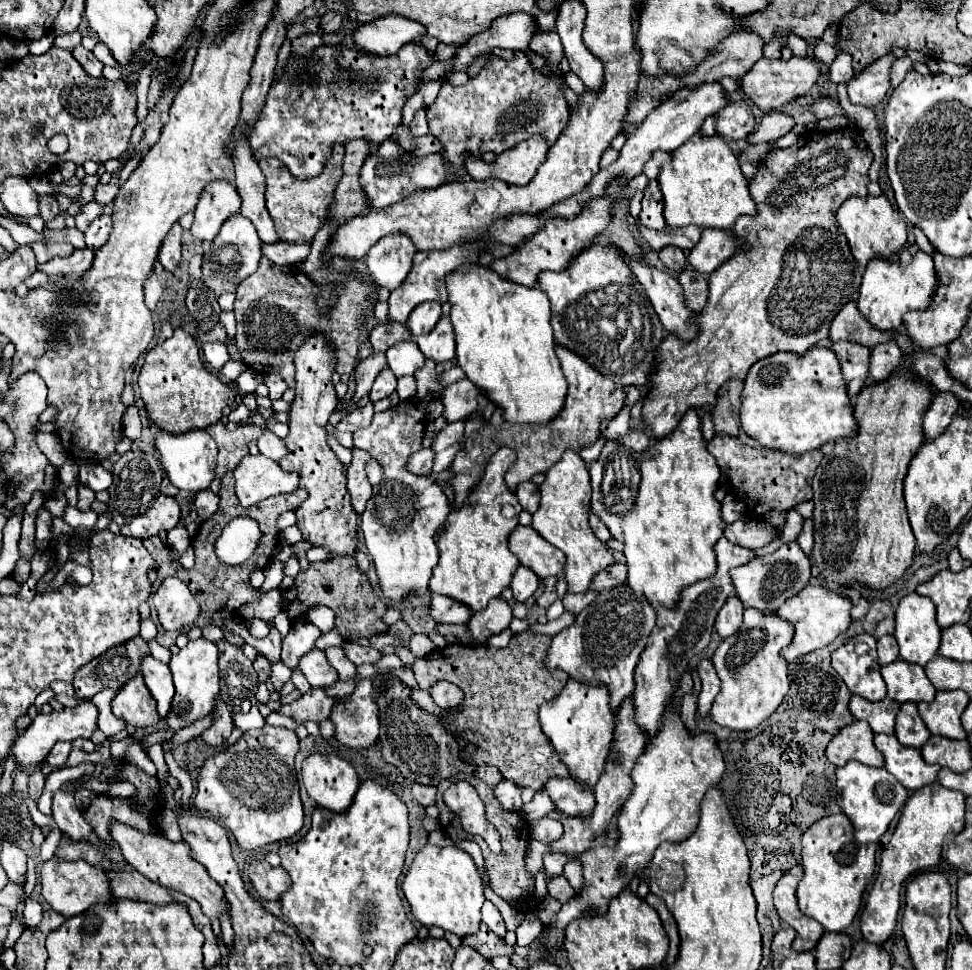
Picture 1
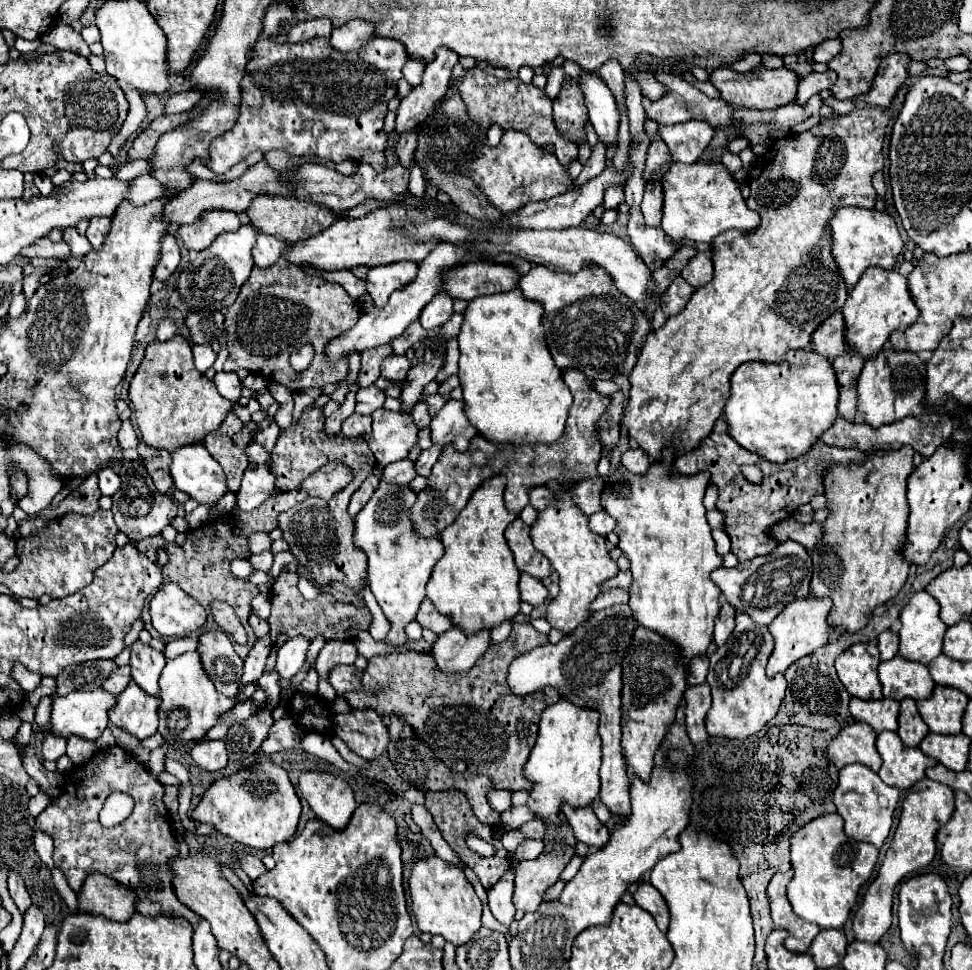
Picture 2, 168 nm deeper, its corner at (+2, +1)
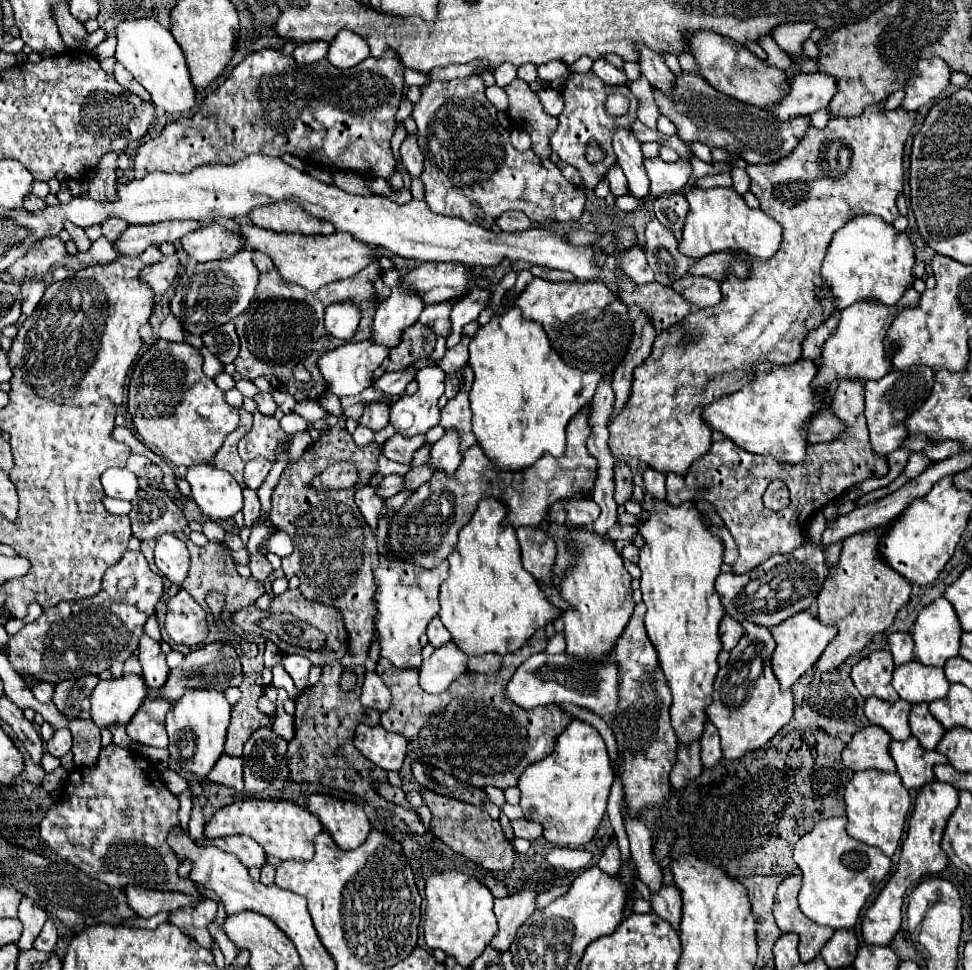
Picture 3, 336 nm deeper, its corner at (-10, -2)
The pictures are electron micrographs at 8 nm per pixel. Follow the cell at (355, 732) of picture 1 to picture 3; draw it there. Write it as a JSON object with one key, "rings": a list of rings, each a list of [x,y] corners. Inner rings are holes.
{"rings":[[[360,724],[356,728],[354,744],[370,762],[374,762],[384,770],[394,770],[394,772],[402,768],[408,752],[408,742],[404,740],[404,736],[386,732],[380,724],[374,728]]]}

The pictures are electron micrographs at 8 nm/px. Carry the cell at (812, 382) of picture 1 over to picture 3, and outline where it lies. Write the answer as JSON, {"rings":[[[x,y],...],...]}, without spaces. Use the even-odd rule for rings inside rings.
{"rings":[[[798,360],[788,365],[776,365],[771,362],[757,364],[754,378],[748,386],[740,388],[730,396],[722,396],[710,402],[708,406],[704,406],[702,416],[712,430],[722,432],[740,448],[754,454],[774,456],[788,464],[796,464],[804,460],[806,454],[804,426],[816,412],[816,392],[812,388],[812,380],[816,374],[816,364],[808,360]]]}

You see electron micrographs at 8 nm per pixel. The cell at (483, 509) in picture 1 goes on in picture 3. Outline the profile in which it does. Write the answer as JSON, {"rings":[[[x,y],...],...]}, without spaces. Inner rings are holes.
{"rings":[[[494,498],[482,500],[472,520],[460,530],[456,550],[448,556],[450,576],[440,586],[438,618],[442,620],[446,630],[452,634],[452,642],[466,656],[484,656],[488,652],[496,652],[504,656],[506,652],[514,652],[532,638],[532,632],[546,628],[548,622],[554,622],[562,614],[556,606],[548,602],[548,598],[540,590],[534,576],[522,568],[516,532],[512,526],[504,526],[504,516],[506,516],[504,504],[498,504],[498,500]]]}

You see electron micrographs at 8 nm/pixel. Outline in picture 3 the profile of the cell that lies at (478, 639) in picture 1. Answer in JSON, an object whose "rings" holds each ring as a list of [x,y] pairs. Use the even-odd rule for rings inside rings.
{"rings":[[[448,642],[434,650],[434,654],[420,666],[420,688],[428,694],[444,692],[466,670],[468,656]]]}

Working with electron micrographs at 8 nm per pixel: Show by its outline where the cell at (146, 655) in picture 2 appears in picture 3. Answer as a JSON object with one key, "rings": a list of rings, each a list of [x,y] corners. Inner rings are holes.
{"rings":[[[146,632],[140,638],[138,644],[138,658],[142,664],[142,674],[146,678],[146,684],[150,690],[160,690],[168,678],[168,664],[166,664],[166,656],[160,650],[160,642],[152,640]]]}

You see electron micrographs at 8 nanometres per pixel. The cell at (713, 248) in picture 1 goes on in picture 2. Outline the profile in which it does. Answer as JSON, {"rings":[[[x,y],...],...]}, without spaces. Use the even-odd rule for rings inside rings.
{"rings":[[[702,249],[696,253],[692,261],[682,269],[682,277],[692,285],[692,287],[702,287],[712,279],[714,273],[714,263],[712,263],[712,249]]]}

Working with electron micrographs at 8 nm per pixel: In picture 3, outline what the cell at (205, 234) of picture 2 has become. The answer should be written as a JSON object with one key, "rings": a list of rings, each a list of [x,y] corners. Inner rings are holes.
{"rings":[[[216,222],[212,226],[186,234],[180,240],[180,244],[188,252],[188,256],[194,258],[196,262],[224,260],[244,248],[240,236],[228,232],[224,226],[220,226]]]}

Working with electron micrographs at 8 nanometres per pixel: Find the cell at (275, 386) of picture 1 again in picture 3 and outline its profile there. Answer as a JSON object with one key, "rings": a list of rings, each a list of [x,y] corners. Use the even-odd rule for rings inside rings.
{"rings":[[[258,392],[256,396],[254,396],[254,402],[258,404],[258,412],[260,414],[264,414],[264,416],[272,416],[274,414],[274,410],[276,410],[276,402],[274,402],[274,398],[272,398],[272,394],[264,394],[264,392]]]}

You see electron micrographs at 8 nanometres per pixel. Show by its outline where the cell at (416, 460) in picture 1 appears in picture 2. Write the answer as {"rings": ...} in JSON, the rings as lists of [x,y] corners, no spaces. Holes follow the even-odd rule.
{"rings":[[[400,459],[400,461],[396,461],[396,463],[390,463],[390,465],[384,467],[384,471],[382,471],[384,481],[396,483],[396,485],[408,485],[416,475],[418,475],[418,473],[416,473],[414,461],[410,461],[410,459]]]}

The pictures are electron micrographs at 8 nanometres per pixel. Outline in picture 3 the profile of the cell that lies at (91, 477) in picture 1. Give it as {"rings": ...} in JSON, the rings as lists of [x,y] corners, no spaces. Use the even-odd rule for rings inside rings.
{"rings":[[[110,468],[102,474],[102,486],[110,498],[132,500],[138,492],[138,478],[128,468]]]}

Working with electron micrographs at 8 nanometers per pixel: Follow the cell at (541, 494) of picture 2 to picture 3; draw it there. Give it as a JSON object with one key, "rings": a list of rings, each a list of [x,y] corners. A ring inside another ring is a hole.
{"rings":[[[572,500],[566,508],[572,526],[590,526],[600,516],[600,506],[594,500]]]}

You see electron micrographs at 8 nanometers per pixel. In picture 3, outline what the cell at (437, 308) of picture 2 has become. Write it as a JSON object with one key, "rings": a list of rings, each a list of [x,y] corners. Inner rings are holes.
{"rings":[[[472,288],[468,292],[468,296],[464,296],[462,300],[458,300],[452,308],[452,314],[450,314],[450,320],[452,320],[452,334],[450,338],[446,340],[448,346],[456,346],[462,338],[462,328],[476,320],[478,314],[488,306],[488,300],[490,300],[492,292],[486,290],[486,288]]]}

